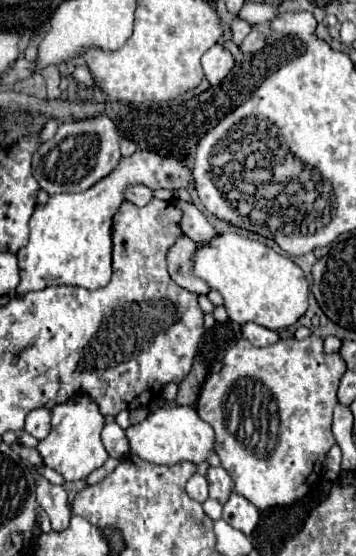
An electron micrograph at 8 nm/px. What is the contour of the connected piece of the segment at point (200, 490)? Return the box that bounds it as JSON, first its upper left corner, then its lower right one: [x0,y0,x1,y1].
[186,473,208,503]

